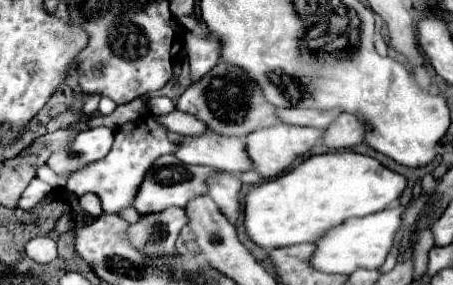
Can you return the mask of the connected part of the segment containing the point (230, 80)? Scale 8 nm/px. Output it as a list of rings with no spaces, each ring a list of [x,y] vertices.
[[[217,64],[207,76],[191,84],[185,90],[185,94],[179,98],[175,108],[187,114],[193,114],[197,120],[205,122],[209,130],[223,136],[245,138],[249,132],[265,126],[273,126],[277,122],[275,106],[267,104],[267,100],[261,94],[261,88],[239,68],[233,68],[227,64]]]

